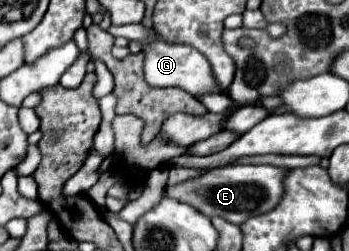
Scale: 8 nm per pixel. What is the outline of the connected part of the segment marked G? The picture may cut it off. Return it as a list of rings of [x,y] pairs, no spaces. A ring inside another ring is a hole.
[[[154,33],[154,37],[148,43],[144,43],[142,53],[144,53],[144,79],[150,87],[180,87],[194,97],[210,91],[222,93],[222,89],[218,89],[212,77],[206,57],[198,53],[194,47],[188,47],[182,43],[170,43],[162,39],[158,33]]]

